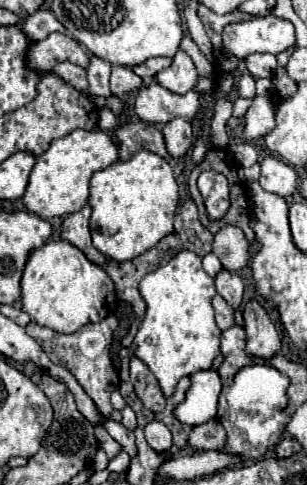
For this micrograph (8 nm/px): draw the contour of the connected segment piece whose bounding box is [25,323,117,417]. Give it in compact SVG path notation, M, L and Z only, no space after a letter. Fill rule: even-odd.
M29 323L25 329L27 329L27 333L29 333L35 341L39 341L39 345L43 345L43 351L49 355L49 359L53 359L53 363L63 365L65 369L69 369L69 371L75 375L75 379L79 381L79 385L81 385L81 387L85 389L85 393L93 399L93 403L95 403L95 407L99 409L99 413L105 415L105 417L109 417L111 411L113 411L113 407L111 407L111 403L109 403L109 395L111 395L113 389L115 389L113 379L117 379L115 369L113 369L113 365L111 365L111 357L109 357L109 347L107 347L97 359L87 359L87 357L79 351L79 345L77 345L79 333L63 335L63 333L51 331L51 329L47 329L47 327L41 327L41 325L37 325L37 323Z

